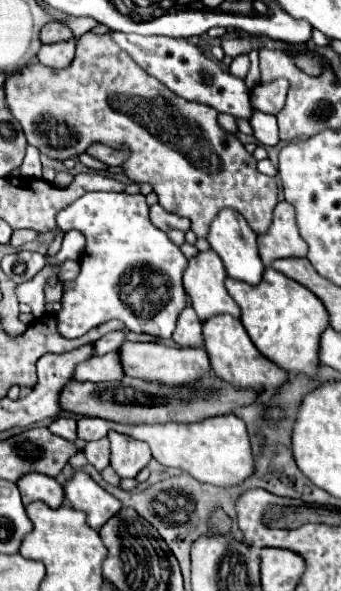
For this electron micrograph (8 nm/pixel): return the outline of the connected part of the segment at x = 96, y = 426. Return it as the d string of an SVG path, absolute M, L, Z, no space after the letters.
M219 415L219 417L209 417L199 423L167 423L167 425L133 425L133 423L115 423L115 421L105 421L105 419L95 419L95 417L83 417L77 421L77 435L79 439L85 441L97 441L107 437L109 431L117 429L117 433L131 435L135 439L147 441L151 447L153 457L165 465L165 467L177 467L189 475L193 475L197 481L219 485L219 487L231 487L243 483L251 473L253 473L253 455L251 455L251 443L249 435L245 429L245 423L235 417L235 415Z

